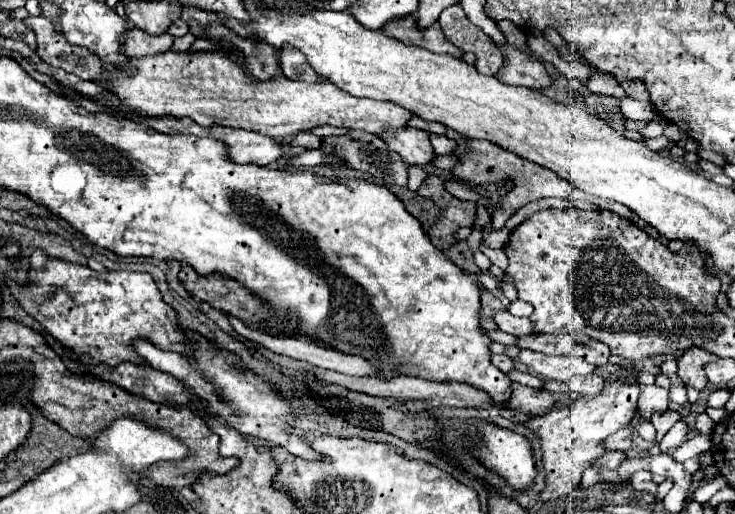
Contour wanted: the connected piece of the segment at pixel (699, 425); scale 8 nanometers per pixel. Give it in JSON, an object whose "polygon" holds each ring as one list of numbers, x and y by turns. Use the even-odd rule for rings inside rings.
{"polygon":[[706,412,700,413,696,418,696,428,700,434,711,436,716,425]]}

